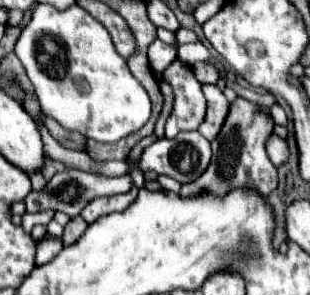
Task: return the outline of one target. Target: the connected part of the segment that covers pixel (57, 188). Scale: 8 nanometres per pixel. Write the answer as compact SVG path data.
M63 170L63 172L57 172L51 180L49 180L49 192L47 188L45 190L39 190L39 192L29 192L27 198L25 198L25 206L27 206L27 212L43 212L43 210L61 210L65 212L67 216L75 218L83 206L87 202L91 202L93 198L97 196L109 196L109 194L125 194L129 192L133 186L131 178L129 176L121 176L121 178L107 178L107 176L99 176L99 174L91 174L91 172L83 172L83 170Z

